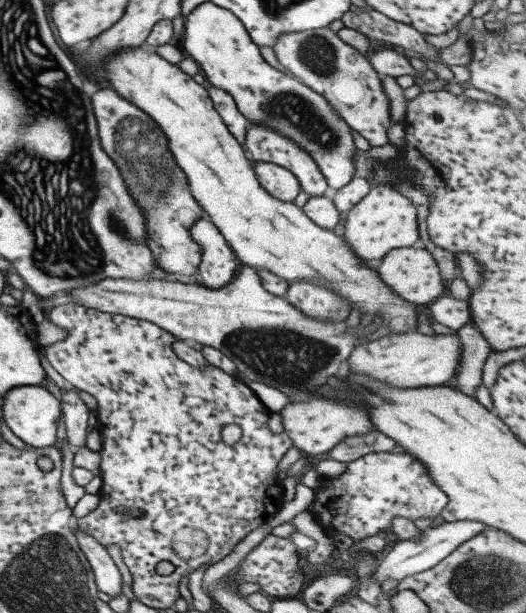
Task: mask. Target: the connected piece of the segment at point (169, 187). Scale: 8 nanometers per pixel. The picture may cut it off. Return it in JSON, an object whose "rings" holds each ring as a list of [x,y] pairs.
{"rings":[[[103,89],[103,91],[97,91],[93,95],[93,113],[97,117],[97,129],[99,129],[97,133],[99,133],[101,147],[117,164],[128,185],[130,194],[143,209],[148,227],[148,246],[154,253],[161,275],[167,273],[193,275],[197,273],[202,258],[202,249],[191,239],[190,229],[199,218],[207,216],[199,207],[197,200],[191,195],[185,172],[174,160],[173,154],[168,148],[168,139],[165,133],[149,113],[141,111],[136,105],[119,97],[117,92],[111,91],[111,89]]]}

